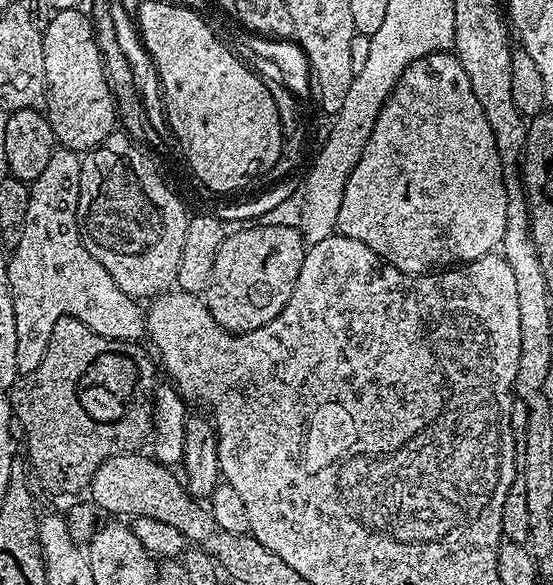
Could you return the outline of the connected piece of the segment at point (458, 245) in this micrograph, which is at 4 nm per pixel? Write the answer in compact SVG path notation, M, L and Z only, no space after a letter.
M450 50L433 52L431 56L413 60L402 70L402 77L398 79L395 88L390 91L390 97L386 99L385 106L376 118L370 140L360 154L360 162L356 162L348 178L342 195L337 231L348 238L356 238L356 242L364 242L364 246L371 248L381 260L387 260L392 266L396 266L396 270L417 276L430 274L435 270L445 269L447 266L461 266L470 263L471 260L478 260L481 256L491 255L501 245L504 238L507 214L506 181L502 160L498 157L496 138L492 134L492 126L480 102L476 102L476 94L472 94L472 82L468 82L468 74L464 74L464 66L459 62L457 55Z

